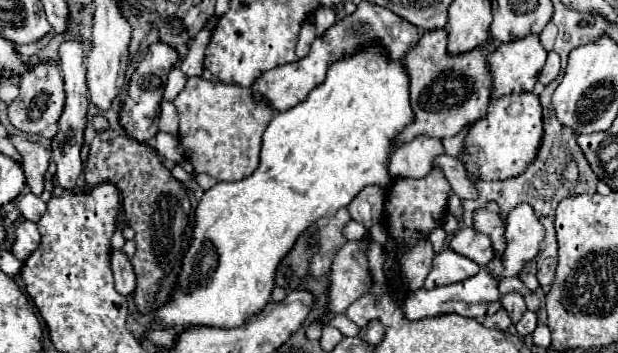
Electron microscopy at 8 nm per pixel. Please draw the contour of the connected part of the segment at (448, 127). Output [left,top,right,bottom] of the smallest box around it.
[393,29,491,149]

